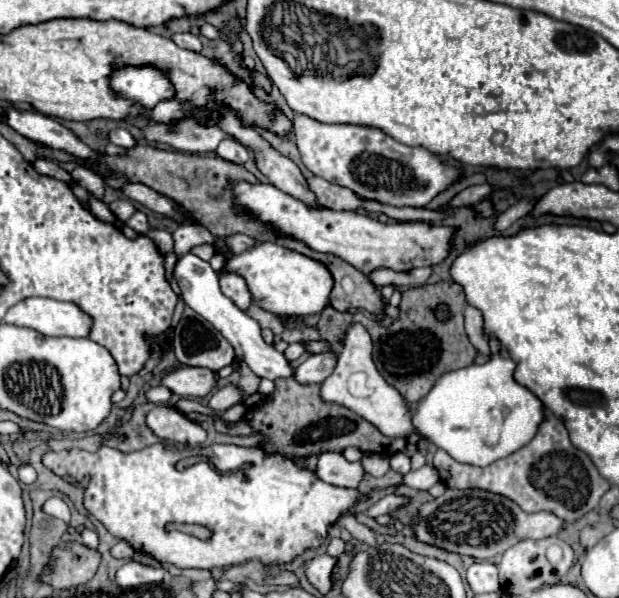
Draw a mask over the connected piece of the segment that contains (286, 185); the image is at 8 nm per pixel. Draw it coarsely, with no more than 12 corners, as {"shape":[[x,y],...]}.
{"shape":[[230,108],[218,126],[254,148],[260,172],[276,188],[324,208],[292,160],[278,154],[256,128]]}

